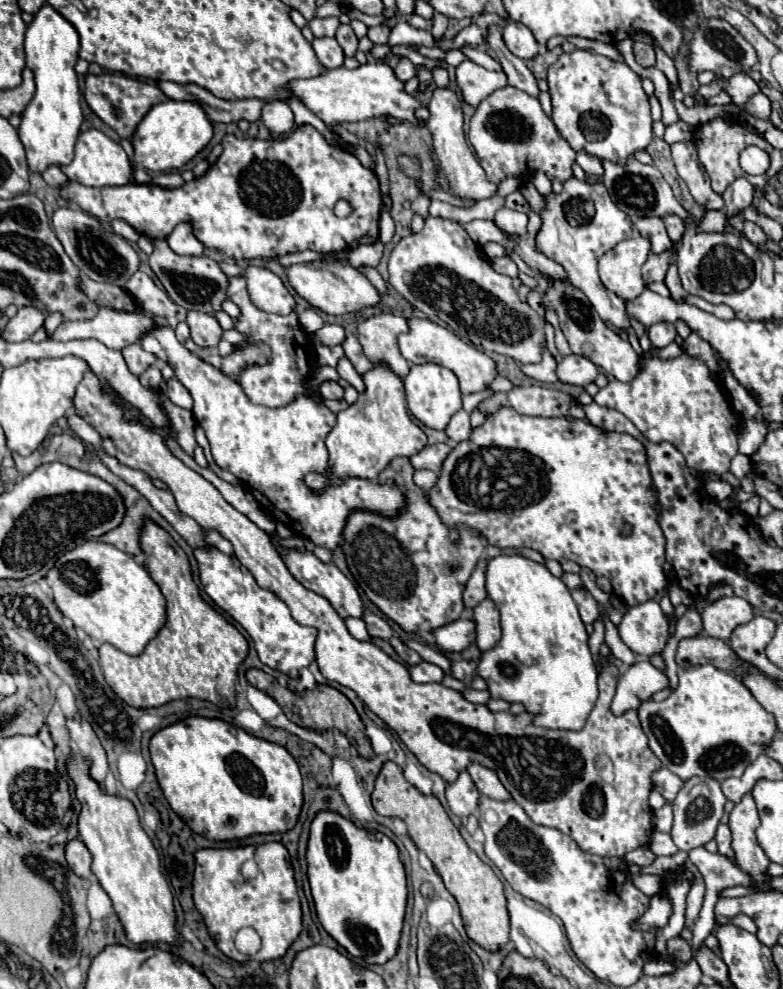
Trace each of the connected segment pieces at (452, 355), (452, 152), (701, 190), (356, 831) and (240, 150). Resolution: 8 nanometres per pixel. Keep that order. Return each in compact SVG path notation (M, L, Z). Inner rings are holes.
M414 317L414 319L408 319L408 325L410 325L410 331L406 335L398 337L400 353L404 355L404 359L408 363L436 363L436 365L450 369L460 381L462 395L484 391L496 379L496 375L498 375L496 363L486 353L482 353L476 347L472 347L470 343L462 341L456 333L452 333L446 327L436 325L428 319L416 319Z
M436 87L432 93L432 99L428 103L428 109L430 109L428 127L432 131L436 155L438 155L440 165L442 165L442 169L450 181L454 195L468 197L474 201L492 197L496 193L496 185L486 179L484 169L478 165L478 161L472 155L472 151L466 143L466 137L462 133L462 109L460 109L460 97L456 95L456 91L452 91L450 87Z
M690 139L688 141L678 141L678 143L672 145L672 159L676 163L678 175L686 181L692 197L700 205L704 205L708 211L724 207L724 199L718 193L714 193L714 189L710 185L710 179L700 165L696 145Z
M324 809L310 823L306 863L314 907L322 927L354 957L378 965L392 959L398 947L408 895L406 871L394 841L376 829L358 827L340 813Z
M302 125L298 127L290 137L286 139L252 139L252 137L234 137L234 135L226 135L222 139L222 155L218 157L218 161L198 179L190 181L190 183L184 183L182 187L176 187L176 189L164 189L164 187L158 187L158 185L140 185L140 183L130 183L130 185L120 185L120 187L86 187L86 185L80 185L76 181L70 181L66 187L60 189L60 195L72 203L76 203L82 211L98 217L102 223L110 223L112 219L124 219L128 221L140 235L144 233L146 237L152 237L152 239L166 239L172 229L182 223L182 221L190 221L194 225L194 235L210 249L218 249L218 251L224 251L226 255L234 257L234 259L254 259L254 257L274 257L274 255L284 255L284 253L298 253L298 251L306 251L306 249L312 249L312 251L318 251L318 253L338 253L338 251L344 251L344 249L354 249L358 245L364 245L364 243L376 243L378 241L378 217L380 217L380 211L382 211L382 195L378 191L378 179L374 175L374 171L366 169L360 165L360 161L352 155L352 153L346 153L344 149L340 147L334 147L334 145L328 145L324 141L324 137L312 127L312 125ZM344 199L352 205L352 213L346 217L346 219L338 219L334 215L334 205Z

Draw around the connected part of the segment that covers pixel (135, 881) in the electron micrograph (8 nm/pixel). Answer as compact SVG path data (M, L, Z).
M74 753L68 755L66 773L74 781L76 799L82 805L78 815L78 833L92 853L92 873L110 895L128 939L138 945L154 941L178 945L172 893L160 873L158 853L140 825L136 807L132 805L132 801L120 795L106 793L102 785L92 779L88 757Z

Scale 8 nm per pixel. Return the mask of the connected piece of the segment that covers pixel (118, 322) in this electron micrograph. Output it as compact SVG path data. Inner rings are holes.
M100 307L98 315L90 321L72 321L72 323L62 323L52 339L58 339L58 341L72 341L72 339L96 339L100 343L104 343L108 349L116 349L116 351L122 351L124 347L132 345L132 343L140 343L140 339L144 335L148 335L150 331L158 329L162 323L156 315L150 315L142 309L138 311L118 311L118 309L112 309L112 307Z

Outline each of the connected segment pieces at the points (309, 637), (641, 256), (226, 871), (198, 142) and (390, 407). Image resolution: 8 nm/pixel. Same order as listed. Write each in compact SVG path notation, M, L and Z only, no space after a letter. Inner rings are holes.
M194 551L200 567L200 579L204 583L204 591L212 597L212 601L228 611L254 639L258 657L264 665L278 669L280 673L296 679L298 671L308 667L314 661L314 641L316 641L316 629L314 627L302 627L298 625L290 609L284 601L280 601L274 593L258 587L252 573L230 555L224 555L220 551Z
M636 235L628 241L618 243L612 251L604 253L598 265L598 275L606 289L622 297L624 301L636 299L644 291L642 265L650 255L650 241Z
M268 841L262 845L246 847L222 847L222 849L198 849L196 869L192 881L194 905L202 913L210 937L218 949L236 961L246 961L234 947L234 937L242 927L252 927L260 939L262 947L256 953L256 961L280 959L290 943L298 937L302 929L302 911L298 889L294 883L294 871L290 865L288 849L280 841ZM252 859L258 865L256 879L246 879L242 875L242 865Z
M166 101L158 103L148 111L142 119L136 135L132 139L134 145L134 161L140 169L150 171L170 171L180 169L192 157L196 157L214 137L214 123L204 111L204 107L196 101Z
M382 361L362 375L366 389L358 401L336 415L336 425L326 437L334 483L344 477L364 477L376 481L396 457L412 457L426 445L426 433L412 421L406 407L402 379Z

